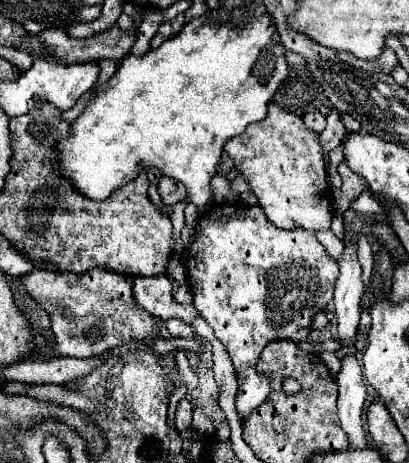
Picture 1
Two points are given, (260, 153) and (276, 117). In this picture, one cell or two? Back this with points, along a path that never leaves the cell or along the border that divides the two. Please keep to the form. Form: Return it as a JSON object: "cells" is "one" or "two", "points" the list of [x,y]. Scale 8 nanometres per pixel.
{"cells":"one","points":[[266,128]]}

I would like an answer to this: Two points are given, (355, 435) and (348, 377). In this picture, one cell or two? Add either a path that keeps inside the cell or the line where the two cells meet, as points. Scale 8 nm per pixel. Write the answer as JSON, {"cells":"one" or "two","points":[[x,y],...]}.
{"cells":"one","points":[[354,411]]}

